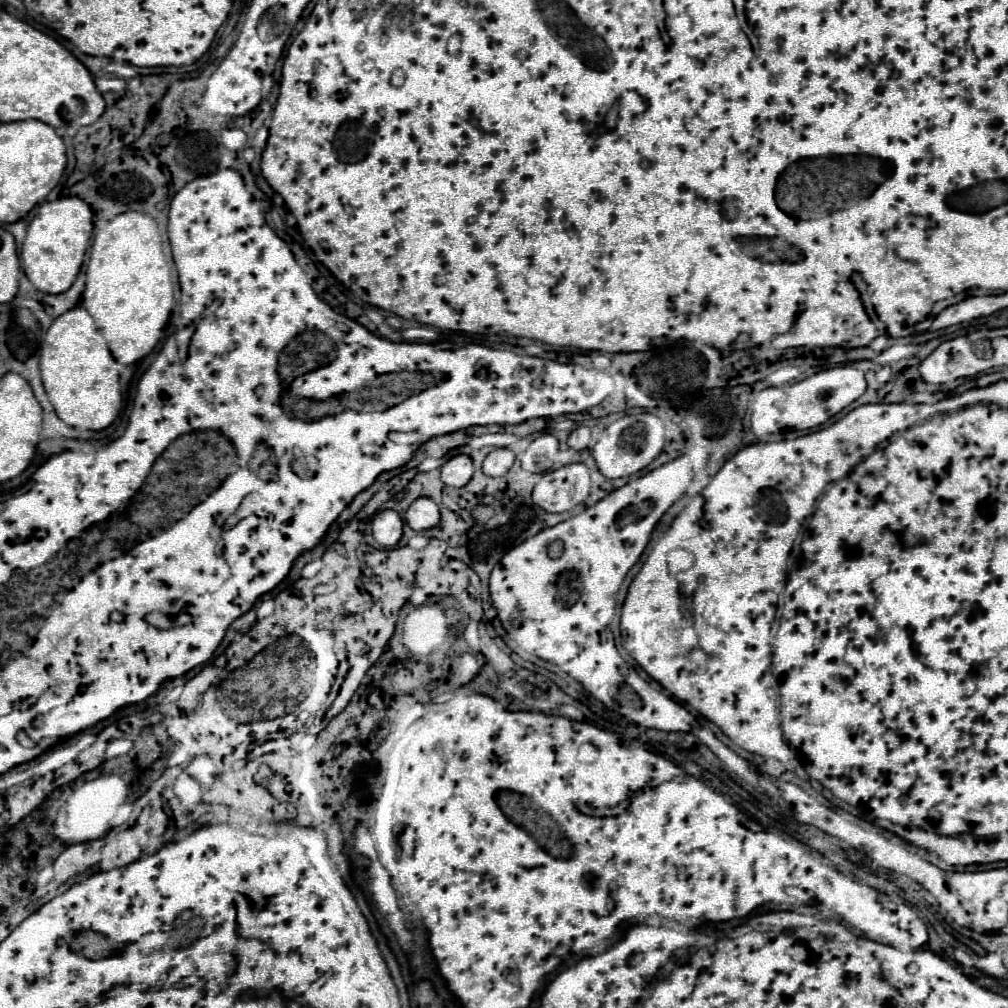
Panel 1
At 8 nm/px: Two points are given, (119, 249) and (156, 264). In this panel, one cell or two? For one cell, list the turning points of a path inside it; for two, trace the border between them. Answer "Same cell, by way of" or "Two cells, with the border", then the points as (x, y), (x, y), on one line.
Same cell, by way of (139, 249)

